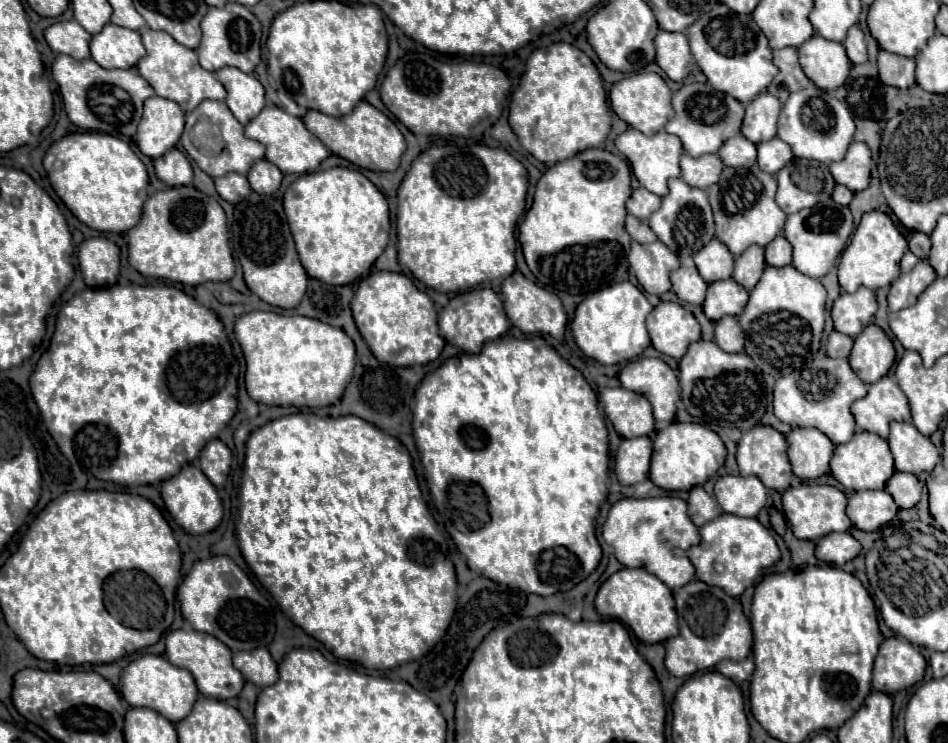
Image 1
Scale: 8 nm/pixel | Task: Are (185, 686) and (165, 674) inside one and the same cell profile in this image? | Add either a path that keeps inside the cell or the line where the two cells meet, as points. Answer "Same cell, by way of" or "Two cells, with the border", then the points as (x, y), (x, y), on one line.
Same cell, by way of (185, 688)

